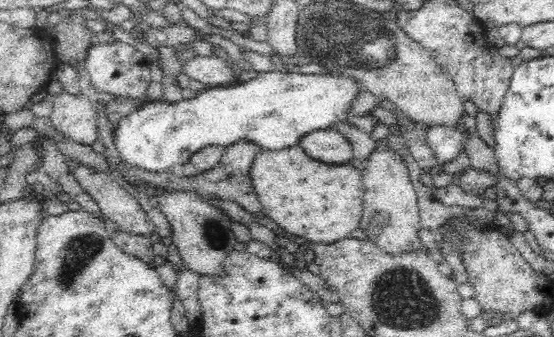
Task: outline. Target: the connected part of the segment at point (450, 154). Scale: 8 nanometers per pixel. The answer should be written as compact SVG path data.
M429 126L425 134L428 146L432 148L441 165L452 161L464 150L462 132L454 126Z

